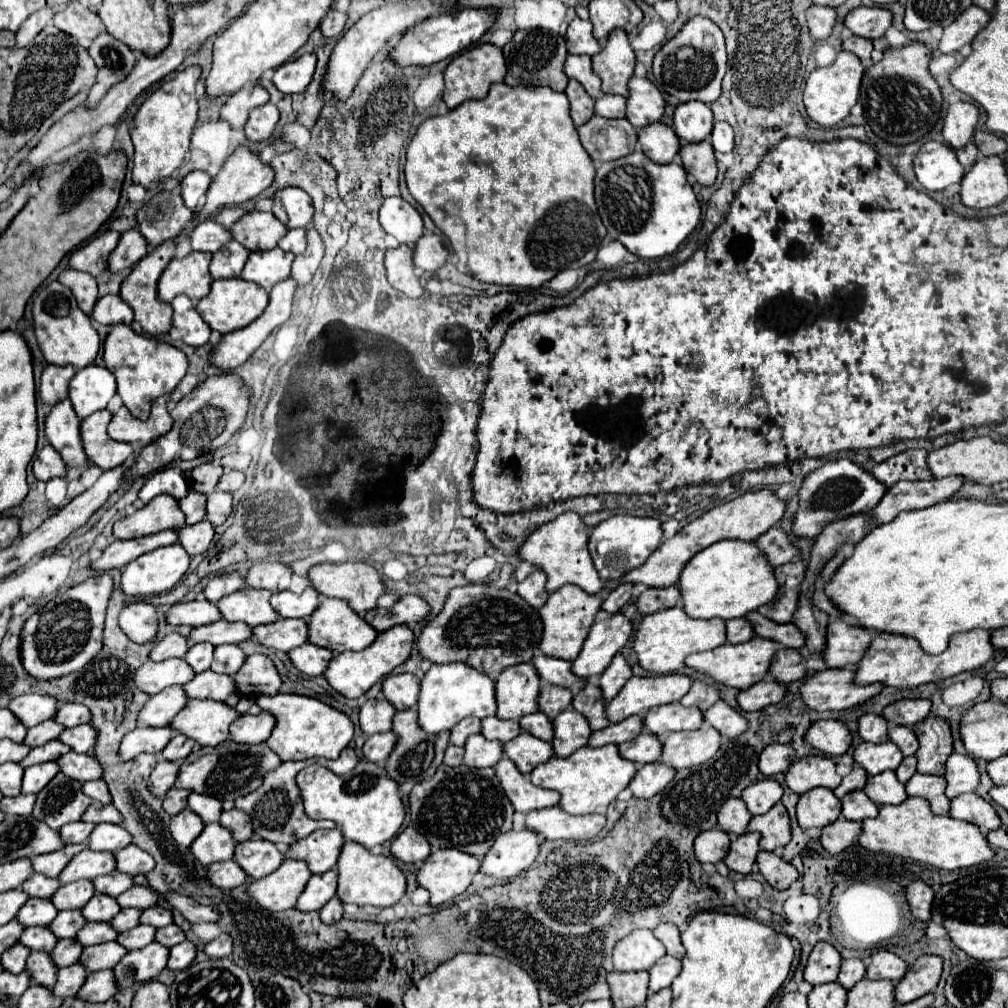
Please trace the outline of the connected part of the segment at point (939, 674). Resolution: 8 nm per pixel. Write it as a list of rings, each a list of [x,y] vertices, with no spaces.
[[[973,629],[967,633],[959,633],[949,641],[949,647],[939,653],[931,655],[921,649],[917,639],[913,637],[901,637],[895,633],[877,633],[865,653],[865,657],[857,665],[855,679],[859,685],[869,685],[869,683],[883,683],[889,687],[905,689],[905,687],[917,687],[929,681],[941,681],[945,677],[959,675],[963,671],[973,671],[983,667],[987,661],[995,657],[995,647],[991,643],[991,631],[987,629]]]

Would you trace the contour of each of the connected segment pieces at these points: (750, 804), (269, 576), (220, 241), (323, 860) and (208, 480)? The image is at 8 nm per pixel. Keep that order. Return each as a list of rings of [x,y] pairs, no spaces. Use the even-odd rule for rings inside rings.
[[[763,779],[763,781],[757,781],[757,783],[749,785],[749,787],[745,787],[741,799],[745,801],[751,815],[763,815],[775,803],[779,803],[781,795],[783,795],[783,787],[777,781]]]
[[[261,561],[247,571],[245,583],[255,589],[283,591],[283,589],[289,589],[291,577],[293,577],[293,571],[289,565],[281,561]]]
[[[211,219],[201,221],[193,233],[191,233],[191,247],[193,251],[209,251],[215,253],[217,249],[221,249],[227,241],[229,241],[229,231],[221,229],[221,225],[217,225]]]
[[[341,829],[333,831],[315,831],[305,841],[299,841],[293,849],[287,849],[285,855],[293,859],[305,859],[313,873],[329,871],[341,853],[345,839],[341,837]]]
[[[205,463],[205,465],[195,467],[191,471],[191,489],[197,493],[203,493],[203,495],[213,493],[221,473],[223,473],[223,469],[217,463]]]

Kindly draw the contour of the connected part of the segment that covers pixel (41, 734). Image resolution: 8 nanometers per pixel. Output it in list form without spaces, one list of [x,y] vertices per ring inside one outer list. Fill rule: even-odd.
[[[49,719],[41,725],[31,727],[27,737],[25,737],[25,743],[29,747],[39,747],[39,745],[45,745],[47,741],[51,741],[51,739],[57,739],[63,731],[65,731],[65,727],[61,723],[57,723],[55,719]]]

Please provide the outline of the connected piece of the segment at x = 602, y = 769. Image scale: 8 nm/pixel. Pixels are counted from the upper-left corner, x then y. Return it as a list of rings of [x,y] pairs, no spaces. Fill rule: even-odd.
[[[585,745],[567,759],[553,757],[547,763],[535,767],[531,771],[531,783],[543,789],[559,791],[561,793],[559,807],[563,811],[571,815],[587,815],[615,801],[617,795],[631,783],[635,773],[637,773],[637,763],[621,757],[617,745],[605,745],[597,749]]]

